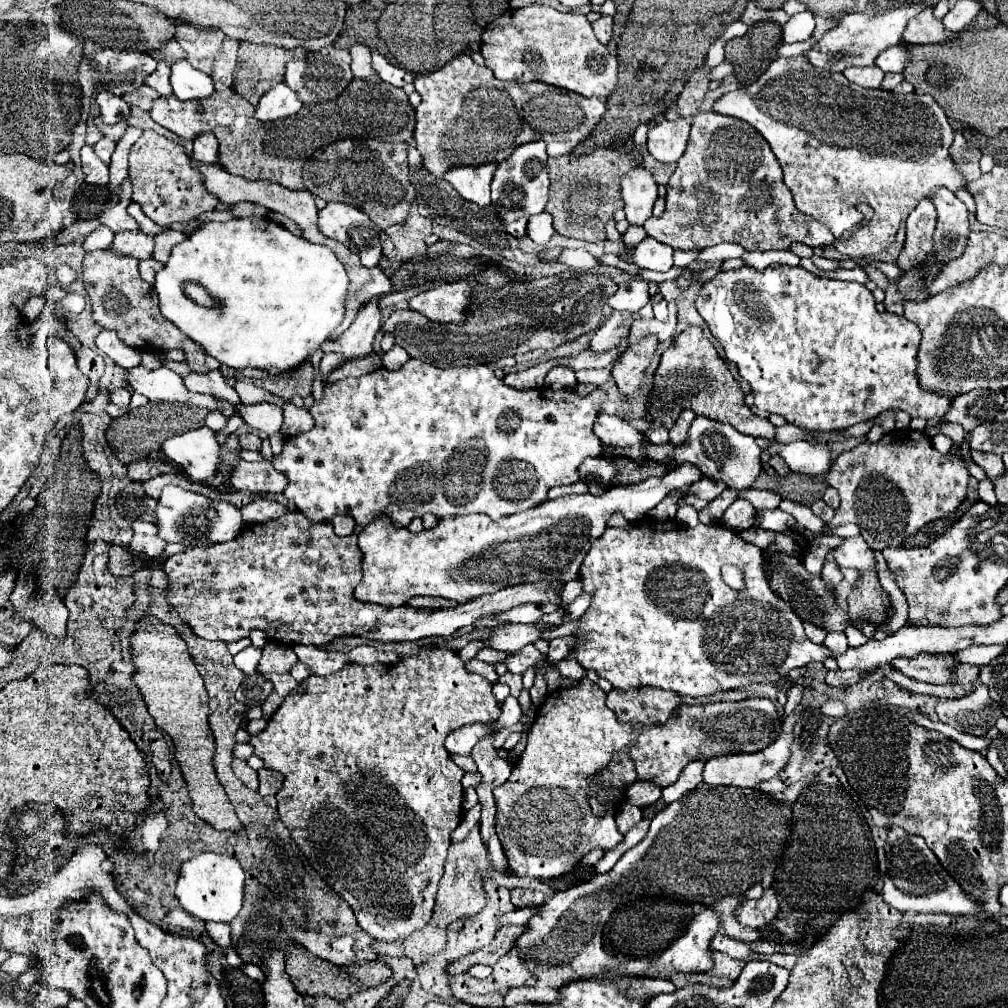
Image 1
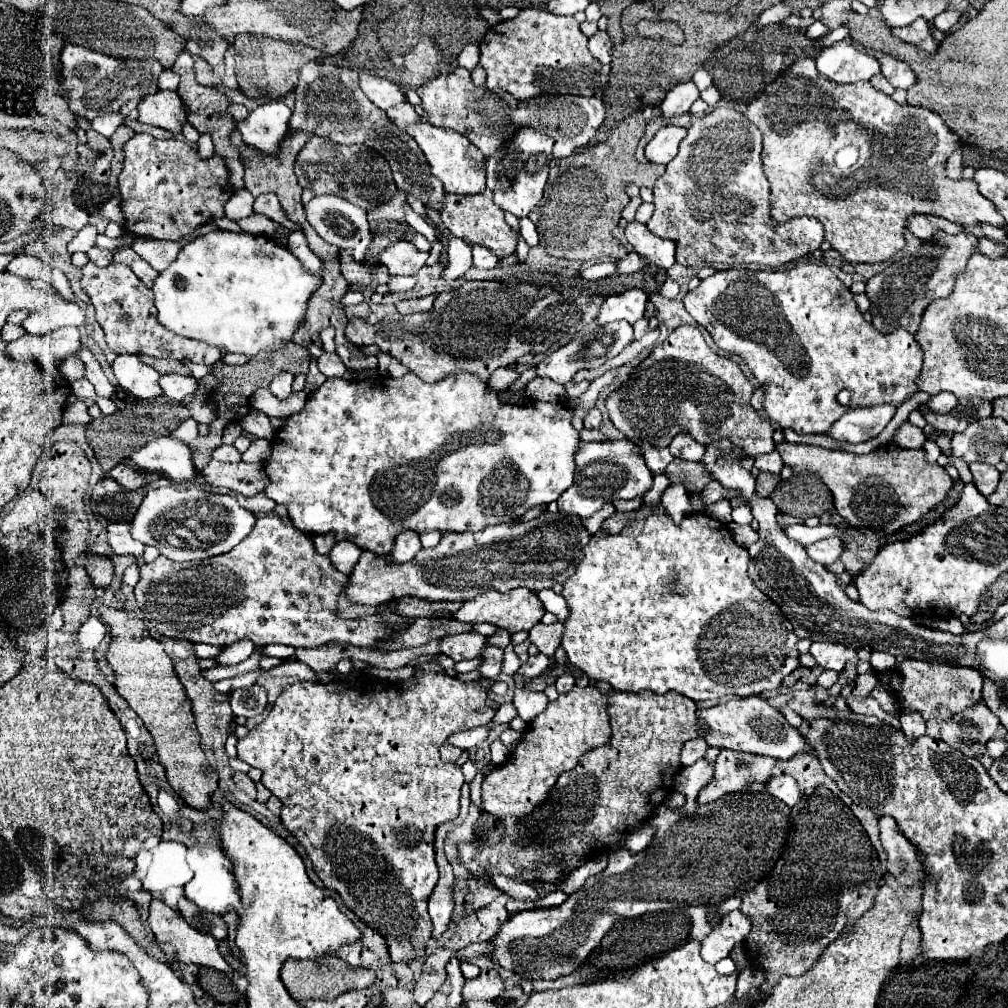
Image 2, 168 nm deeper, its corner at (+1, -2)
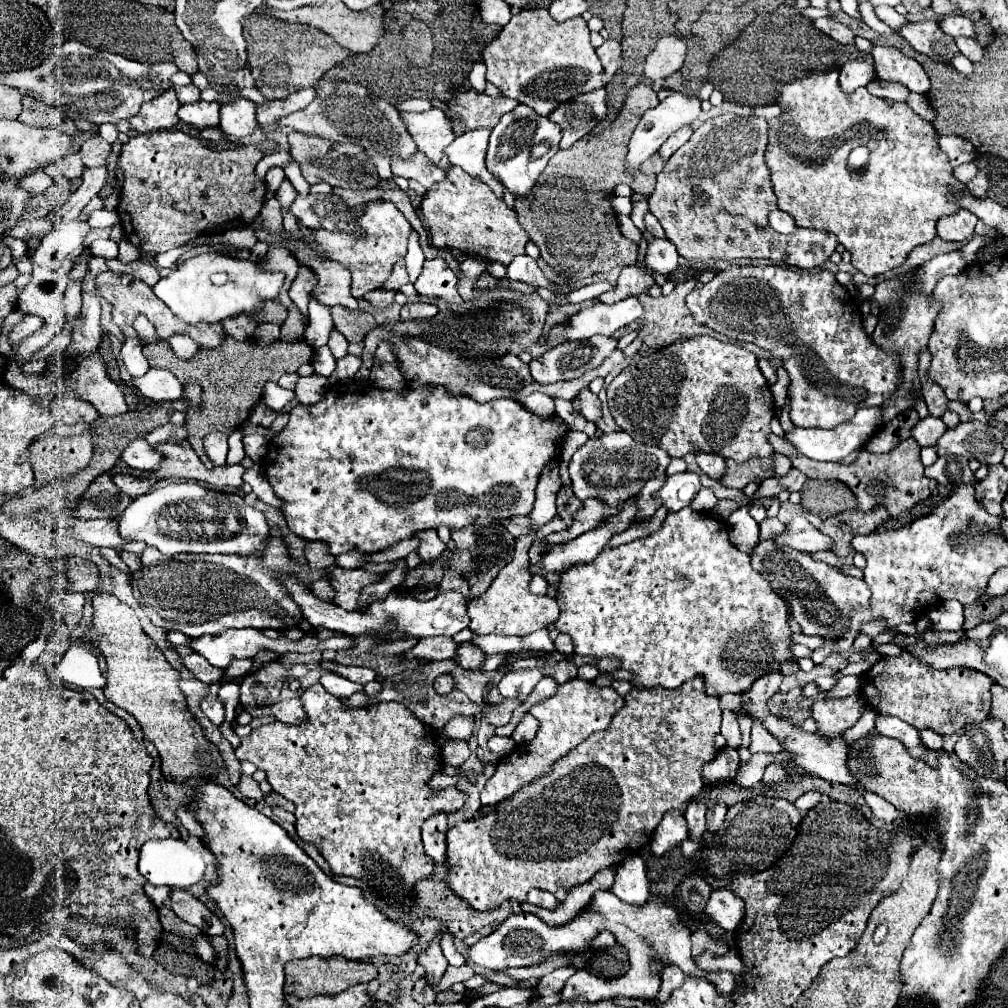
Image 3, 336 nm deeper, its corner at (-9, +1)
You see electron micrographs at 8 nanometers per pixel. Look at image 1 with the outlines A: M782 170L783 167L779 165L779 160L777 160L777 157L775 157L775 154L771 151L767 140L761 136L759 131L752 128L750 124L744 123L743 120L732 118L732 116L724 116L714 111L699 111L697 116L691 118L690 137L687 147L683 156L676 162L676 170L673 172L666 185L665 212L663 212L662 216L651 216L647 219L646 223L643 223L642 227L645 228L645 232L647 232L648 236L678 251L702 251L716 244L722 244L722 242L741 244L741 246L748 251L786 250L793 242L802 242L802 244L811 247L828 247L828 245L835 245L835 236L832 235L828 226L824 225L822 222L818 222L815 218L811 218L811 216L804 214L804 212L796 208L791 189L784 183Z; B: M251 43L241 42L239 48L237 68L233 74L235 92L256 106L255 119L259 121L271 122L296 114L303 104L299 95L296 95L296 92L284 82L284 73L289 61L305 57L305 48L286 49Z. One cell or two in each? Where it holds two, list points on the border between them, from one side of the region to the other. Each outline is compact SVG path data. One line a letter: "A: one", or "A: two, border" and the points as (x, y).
A: one
B: two, border (283, 81), (279, 81), (274, 85), (256, 105)

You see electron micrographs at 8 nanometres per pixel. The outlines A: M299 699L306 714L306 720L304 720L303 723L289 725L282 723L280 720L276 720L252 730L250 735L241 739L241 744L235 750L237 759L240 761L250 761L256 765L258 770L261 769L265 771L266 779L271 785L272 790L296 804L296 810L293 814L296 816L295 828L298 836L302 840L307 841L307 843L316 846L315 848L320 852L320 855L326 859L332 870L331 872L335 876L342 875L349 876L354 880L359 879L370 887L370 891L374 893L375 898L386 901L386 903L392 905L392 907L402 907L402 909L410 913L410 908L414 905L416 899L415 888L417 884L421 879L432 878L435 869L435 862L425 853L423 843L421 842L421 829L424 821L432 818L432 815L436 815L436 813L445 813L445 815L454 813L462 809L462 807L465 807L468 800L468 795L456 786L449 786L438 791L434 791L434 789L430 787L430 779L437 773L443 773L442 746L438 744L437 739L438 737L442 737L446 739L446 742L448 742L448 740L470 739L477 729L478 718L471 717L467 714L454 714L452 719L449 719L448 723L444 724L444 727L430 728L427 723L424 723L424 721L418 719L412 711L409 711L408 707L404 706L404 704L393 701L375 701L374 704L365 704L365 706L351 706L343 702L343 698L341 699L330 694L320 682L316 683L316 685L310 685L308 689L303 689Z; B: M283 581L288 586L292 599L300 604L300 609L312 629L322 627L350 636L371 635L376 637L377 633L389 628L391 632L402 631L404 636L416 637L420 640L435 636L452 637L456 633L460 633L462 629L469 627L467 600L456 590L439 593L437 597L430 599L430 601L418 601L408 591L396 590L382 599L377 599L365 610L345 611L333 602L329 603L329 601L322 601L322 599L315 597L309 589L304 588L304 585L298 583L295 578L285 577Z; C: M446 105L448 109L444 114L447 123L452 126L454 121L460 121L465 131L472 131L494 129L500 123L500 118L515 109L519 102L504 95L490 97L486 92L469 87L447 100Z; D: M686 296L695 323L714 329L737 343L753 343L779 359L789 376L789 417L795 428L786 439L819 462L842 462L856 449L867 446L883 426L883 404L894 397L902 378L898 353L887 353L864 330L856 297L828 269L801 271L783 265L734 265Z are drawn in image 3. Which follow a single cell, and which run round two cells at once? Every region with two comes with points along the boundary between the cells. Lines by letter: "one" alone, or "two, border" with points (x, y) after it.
A: one
B: one
C: one
D: two, border (882, 406), (861, 406), (851, 418), (833, 427), (795, 427)

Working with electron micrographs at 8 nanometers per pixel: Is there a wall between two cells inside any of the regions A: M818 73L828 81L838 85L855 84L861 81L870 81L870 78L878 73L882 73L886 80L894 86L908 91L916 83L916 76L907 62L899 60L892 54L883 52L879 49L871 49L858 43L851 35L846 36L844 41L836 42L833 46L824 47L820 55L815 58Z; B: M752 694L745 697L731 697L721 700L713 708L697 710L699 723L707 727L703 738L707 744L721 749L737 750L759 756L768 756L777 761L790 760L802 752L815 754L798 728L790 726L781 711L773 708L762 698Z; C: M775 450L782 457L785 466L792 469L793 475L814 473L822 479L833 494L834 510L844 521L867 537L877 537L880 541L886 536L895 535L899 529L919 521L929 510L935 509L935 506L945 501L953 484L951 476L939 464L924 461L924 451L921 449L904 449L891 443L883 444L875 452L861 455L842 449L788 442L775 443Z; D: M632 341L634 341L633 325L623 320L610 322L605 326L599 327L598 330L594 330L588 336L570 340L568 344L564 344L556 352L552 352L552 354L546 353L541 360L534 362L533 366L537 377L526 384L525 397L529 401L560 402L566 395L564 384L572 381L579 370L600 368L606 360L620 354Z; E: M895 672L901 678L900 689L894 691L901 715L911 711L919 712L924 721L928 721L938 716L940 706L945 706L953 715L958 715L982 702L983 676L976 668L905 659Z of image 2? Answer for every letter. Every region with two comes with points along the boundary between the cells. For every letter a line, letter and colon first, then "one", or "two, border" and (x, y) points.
A: two, border (844, 41), (849, 42), (858, 50), (871, 55), (879, 63), (880, 72)
B: one
C: one
D: two, border (537, 377), (549, 377), (563, 385)
E: one

